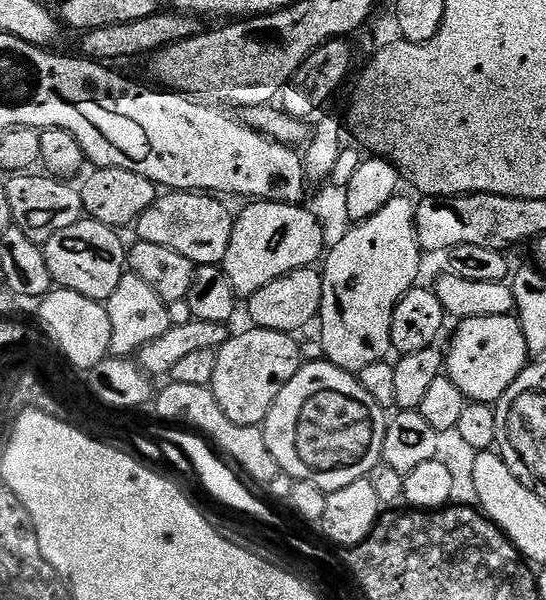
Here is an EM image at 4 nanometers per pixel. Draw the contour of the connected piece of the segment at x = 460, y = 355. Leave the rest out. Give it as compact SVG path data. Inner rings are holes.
M516 314L499 317L471 317L456 324L457 332L449 343L443 367L451 381L459 385L469 403L496 404L511 389L519 373L530 362L523 329L519 329Z

